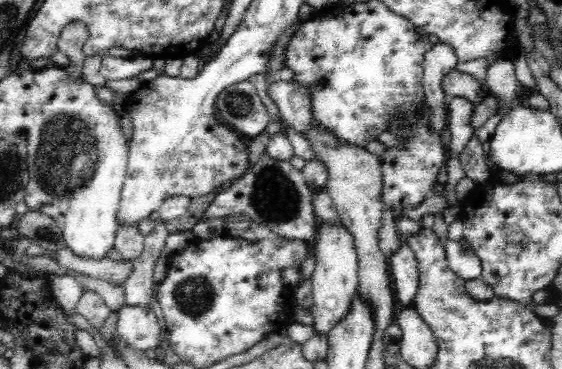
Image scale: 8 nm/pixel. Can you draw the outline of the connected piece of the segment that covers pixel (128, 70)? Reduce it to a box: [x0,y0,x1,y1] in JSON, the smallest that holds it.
[101,56,152,80]

